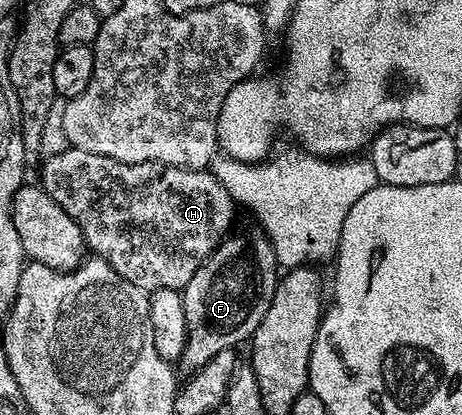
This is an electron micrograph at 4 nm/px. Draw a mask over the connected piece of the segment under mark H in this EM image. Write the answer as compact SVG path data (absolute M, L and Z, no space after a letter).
M67 147L61 153L56 153L45 158L47 161L42 165L42 179L40 185L79 224L80 231L83 232L85 244L91 254L103 257L128 283L136 287L153 291L156 289L176 289L183 290L186 284L196 275L196 271L205 263L213 253L215 247L231 232L230 224L234 221L234 209L236 202L224 191L221 183L214 178L213 172L206 169L181 169L175 165L158 165L155 161L148 163L120 163L116 159L108 159L104 155L92 155L88 151L80 151L73 147Z

